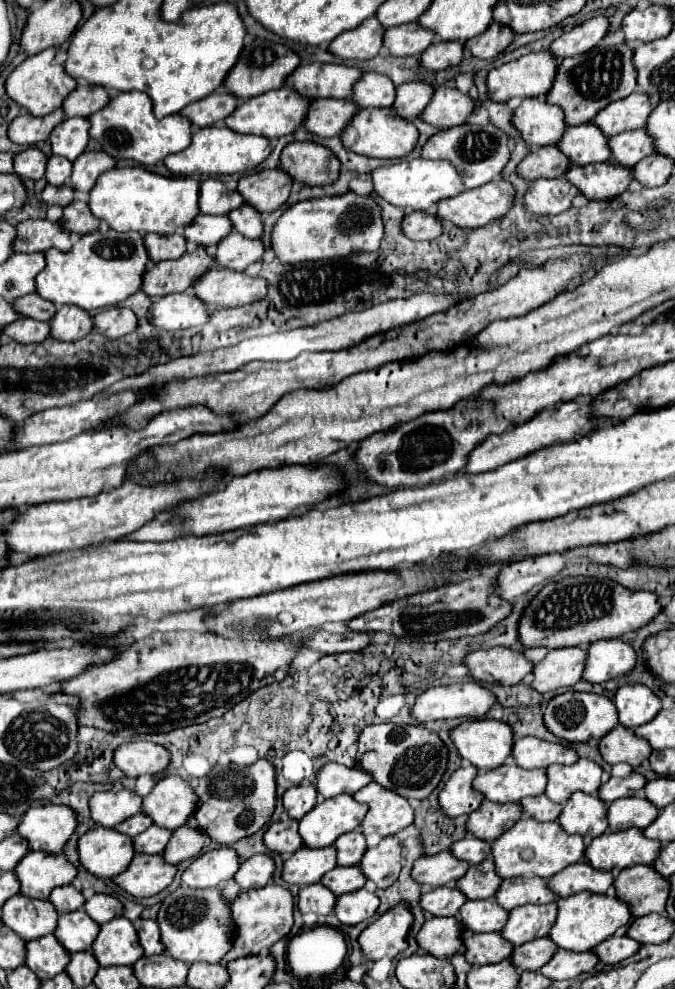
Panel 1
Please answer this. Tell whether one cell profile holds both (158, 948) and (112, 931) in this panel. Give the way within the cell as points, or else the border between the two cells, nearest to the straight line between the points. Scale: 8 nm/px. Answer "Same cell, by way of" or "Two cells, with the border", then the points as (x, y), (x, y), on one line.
Two cells, with the border (135, 923), (138, 932), (138, 941), (141, 943), (142, 949), (144, 950), (144, 956)

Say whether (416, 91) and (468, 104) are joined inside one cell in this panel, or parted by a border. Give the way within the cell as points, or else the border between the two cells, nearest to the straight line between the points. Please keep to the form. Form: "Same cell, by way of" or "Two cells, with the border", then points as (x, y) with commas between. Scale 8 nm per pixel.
Two cells, with the border (421, 117), (423, 110), (425, 110), (425, 108), (429, 105), (431, 98), (433, 98), (433, 96), (435, 95), (435, 89), (437, 85)

